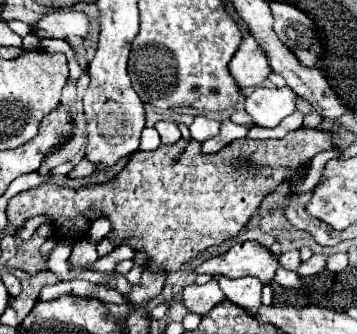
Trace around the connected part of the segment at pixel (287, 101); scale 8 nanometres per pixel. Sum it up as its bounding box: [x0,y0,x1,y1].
[245,88,297,128]

